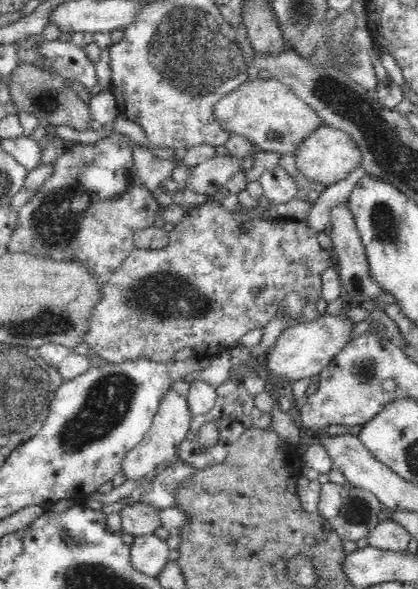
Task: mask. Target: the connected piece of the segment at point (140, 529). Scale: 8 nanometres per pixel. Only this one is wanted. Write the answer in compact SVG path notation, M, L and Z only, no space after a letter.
M132 505L123 507L121 514L121 531L132 536L150 535L162 527L159 511L150 505Z

